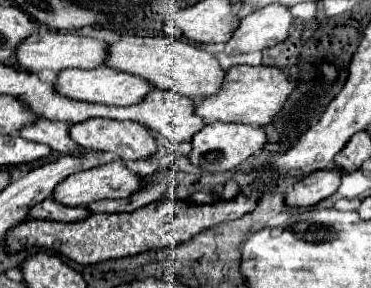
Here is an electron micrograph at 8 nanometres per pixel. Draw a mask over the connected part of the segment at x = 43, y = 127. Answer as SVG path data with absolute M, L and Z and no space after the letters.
M39 117L37 125L29 125L29 129L21 129L21 137L27 141L35 141L35 143L45 143L49 145L53 151L67 155L67 153L79 153L81 147L73 145L69 133L67 133L69 123L63 121L49 121Z

